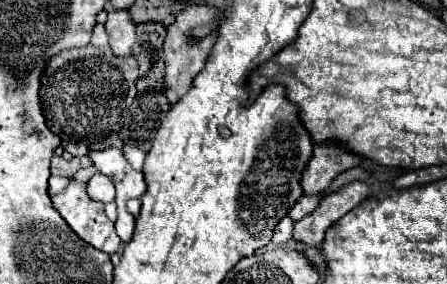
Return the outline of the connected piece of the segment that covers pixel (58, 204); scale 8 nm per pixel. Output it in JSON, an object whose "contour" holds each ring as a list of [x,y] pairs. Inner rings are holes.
{"contour":[[[70,179],[68,187],[60,193],[56,193],[52,197],[52,203],[54,203],[54,209],[64,217],[64,221],[68,223],[68,227],[80,237],[84,239],[88,245],[96,247],[98,251],[104,251],[108,255],[116,253],[118,247],[120,247],[120,237],[116,235],[114,231],[114,223],[104,215],[104,205],[100,201],[94,201],[88,193],[86,193],[86,183],[80,183],[76,179]]]}

